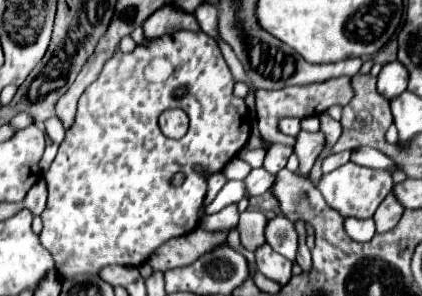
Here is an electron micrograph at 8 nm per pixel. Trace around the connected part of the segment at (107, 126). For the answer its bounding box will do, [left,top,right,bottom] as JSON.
[39,31,251,279]

